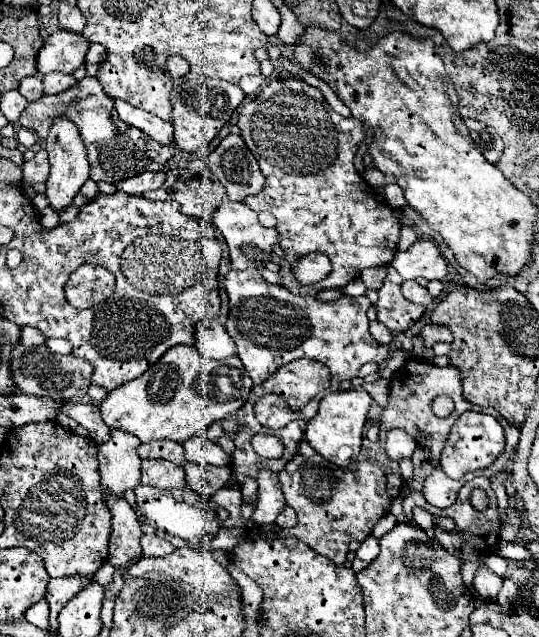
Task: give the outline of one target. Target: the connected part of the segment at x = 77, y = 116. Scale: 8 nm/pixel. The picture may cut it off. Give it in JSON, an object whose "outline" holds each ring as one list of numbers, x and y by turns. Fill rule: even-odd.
{"outline":[[85,76,73,88,55,96,41,96,39,100,29,102,19,118,19,124,27,130,37,132,39,138,45,138,57,114,65,114,77,124,81,140,85,142,85,148,89,154,91,178,95,182,103,180,107,184,113,184,117,180,125,180,141,172,159,172,163,170,165,162,175,154,175,144,163,146,161,142,147,138,145,132,121,122,117,118,117,110,113,102,109,100,109,96,103,92,101,84,93,76]]}

